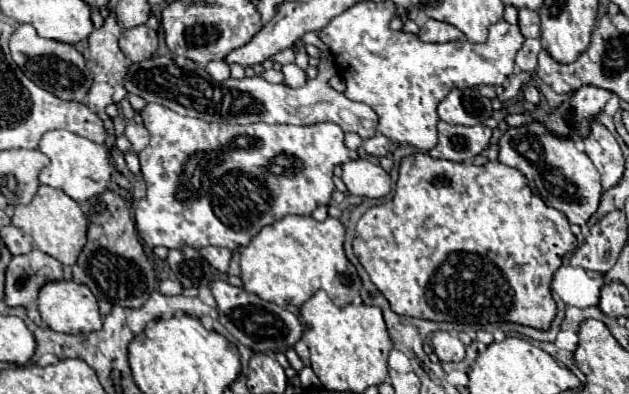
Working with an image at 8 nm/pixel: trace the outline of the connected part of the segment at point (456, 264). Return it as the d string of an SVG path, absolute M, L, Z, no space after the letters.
M417 153L407 159L403 159L399 167L399 179L397 179L397 191L389 203L375 205L363 213L363 217L357 223L357 237L353 241L353 253L359 259L359 263L369 273L369 279L373 285L385 295L391 309L397 315L405 317L419 317L429 321L449 321L449 323L477 323L477 325L489 325L489 323L519 323L533 329L547 331L551 327L551 321L557 315L557 305L551 297L551 279L553 273L561 267L563 255L571 253L577 247L577 239L571 233L571 225L565 219L565 215L553 207L547 207L541 197L537 197L529 185L525 175L521 171L507 167L499 161L489 161L483 167L471 165L471 163L453 163L443 159L433 159L427 153Z

